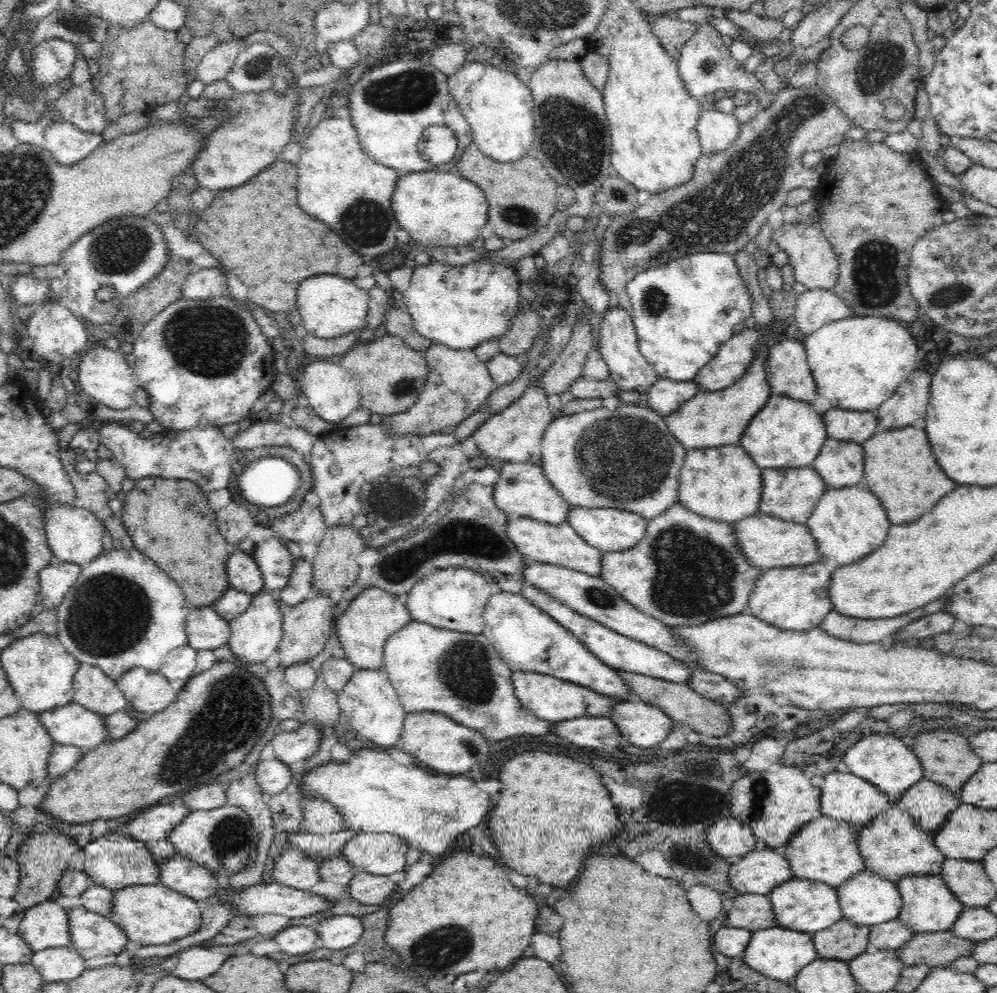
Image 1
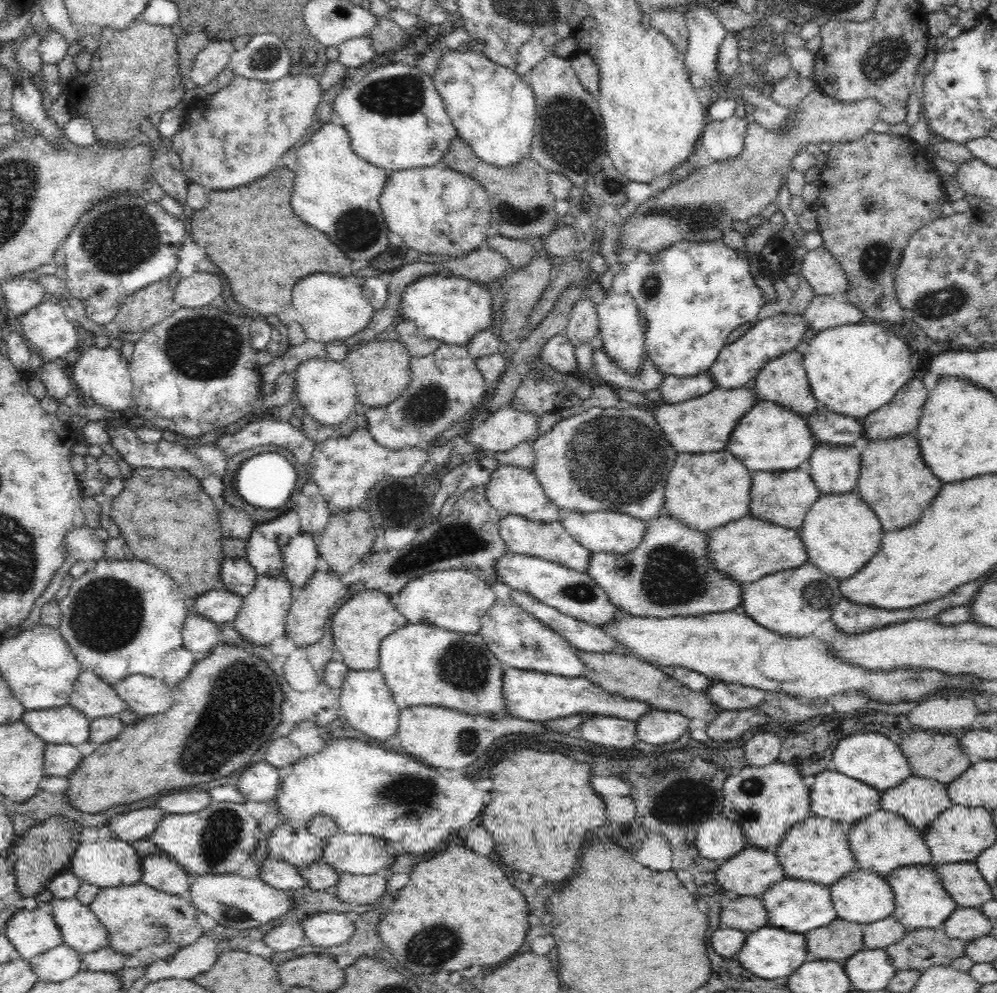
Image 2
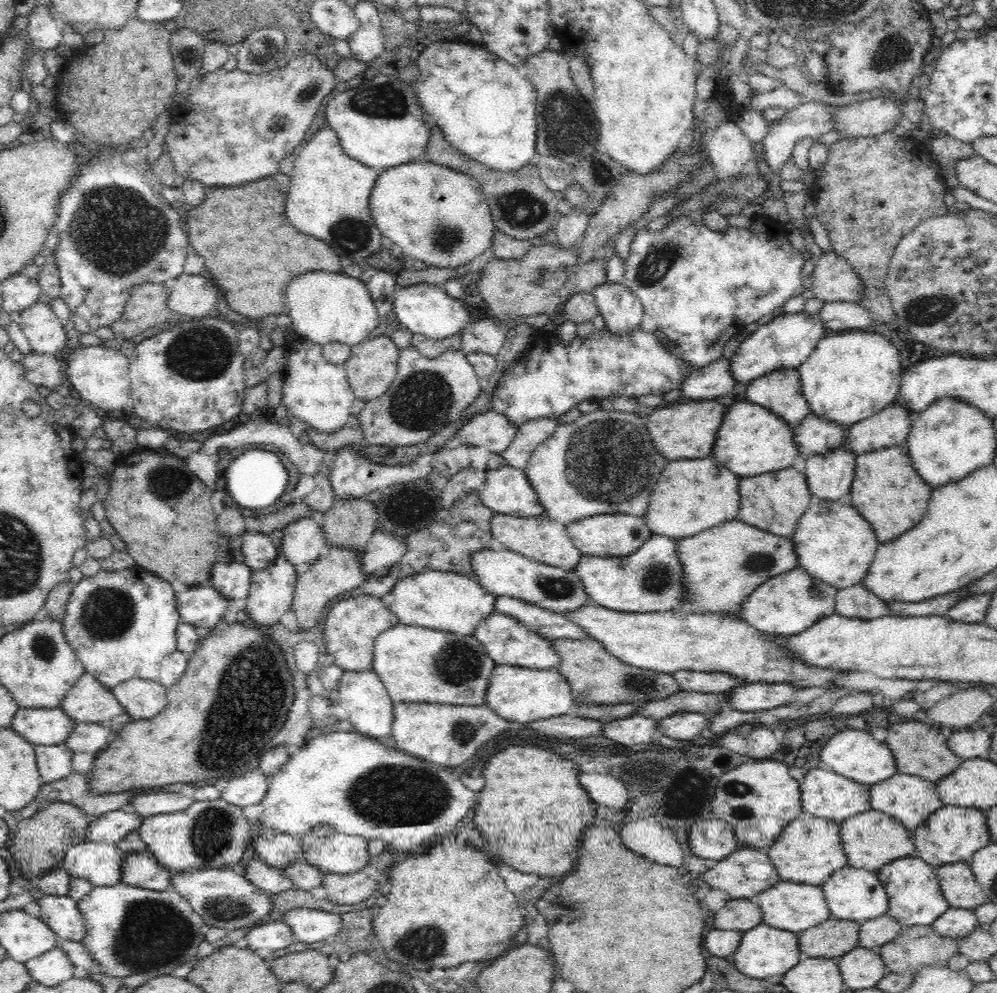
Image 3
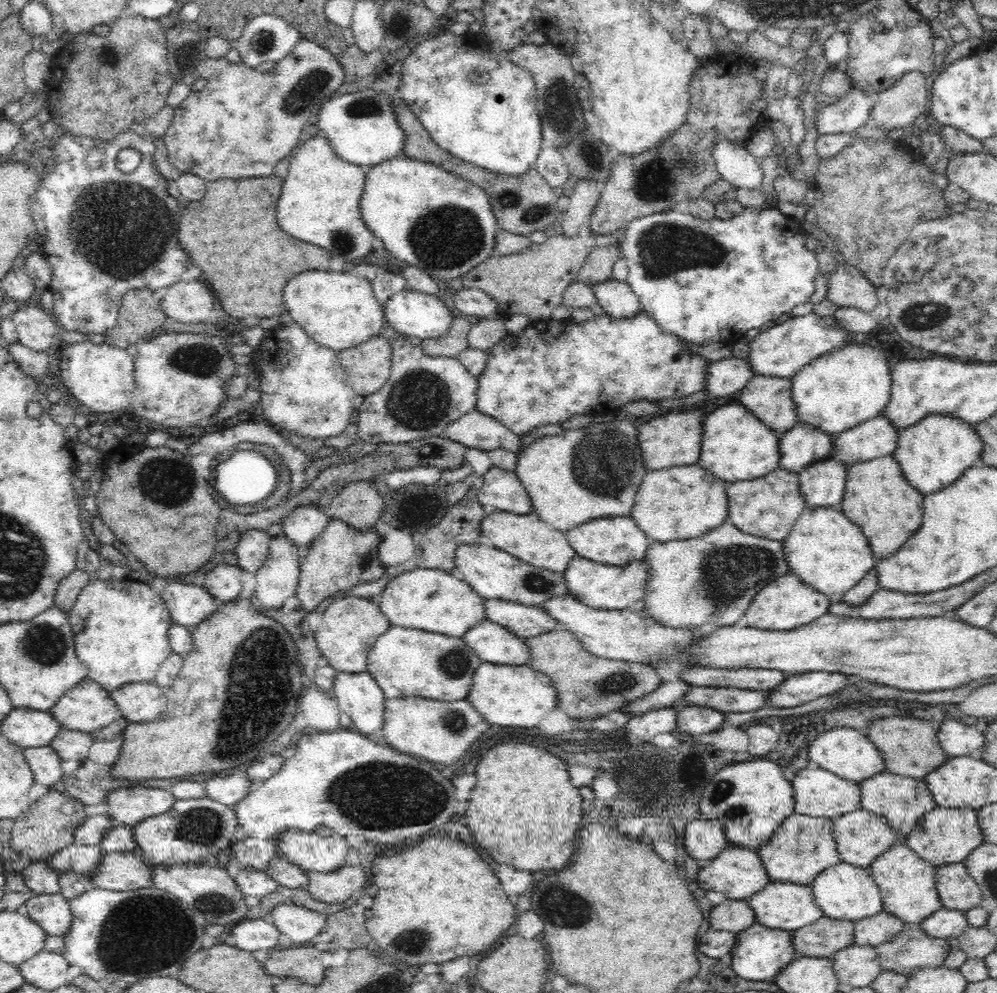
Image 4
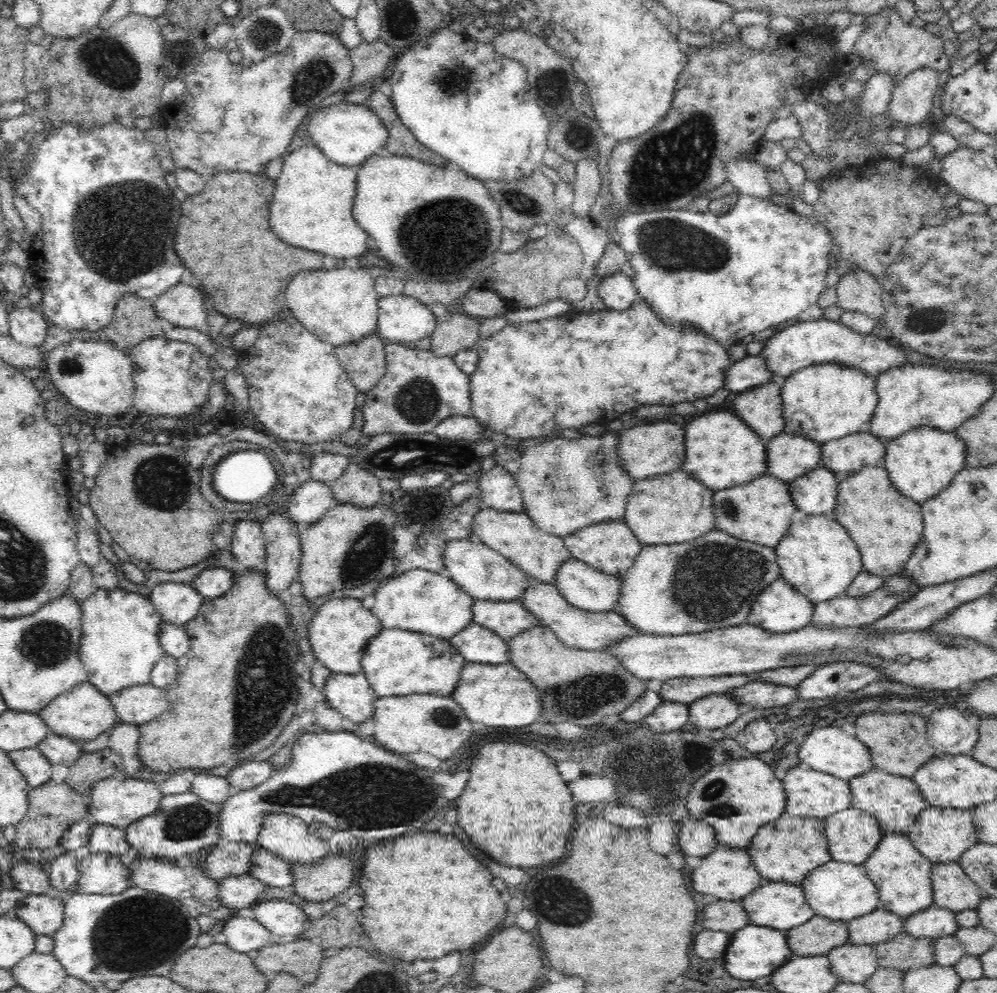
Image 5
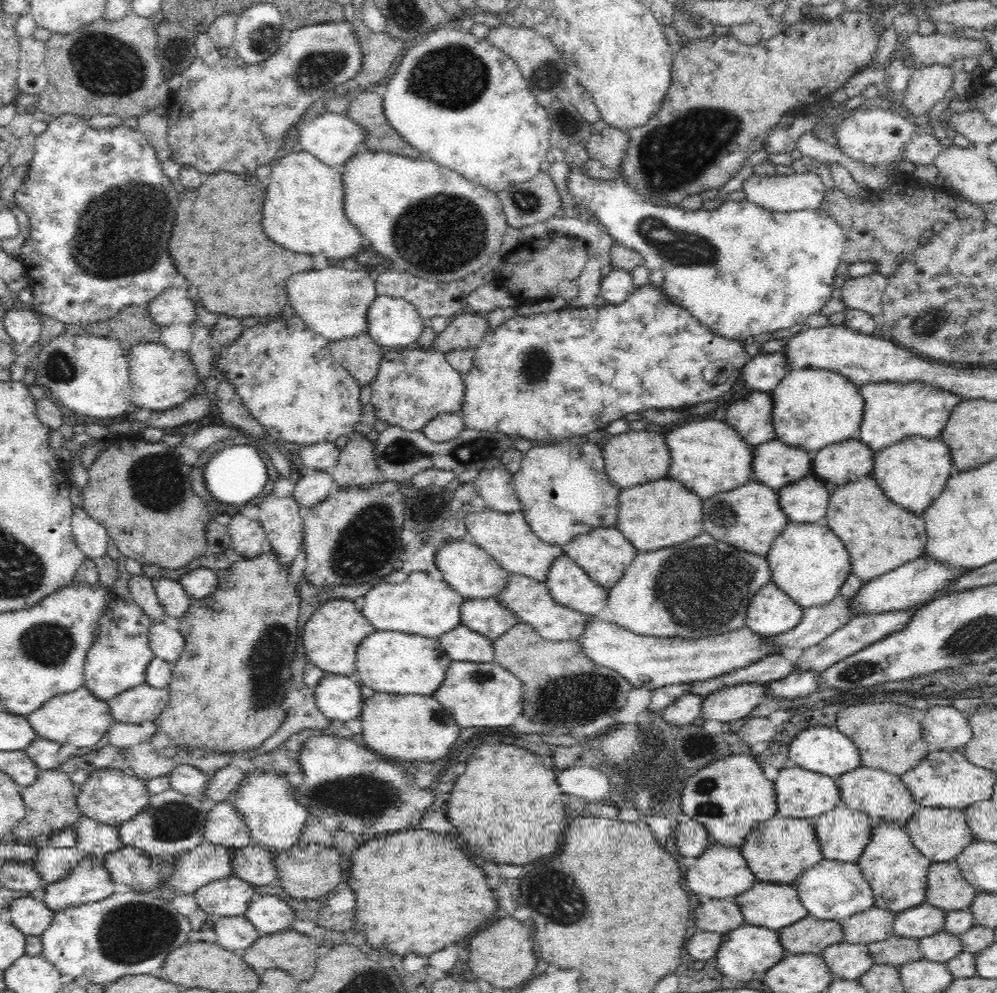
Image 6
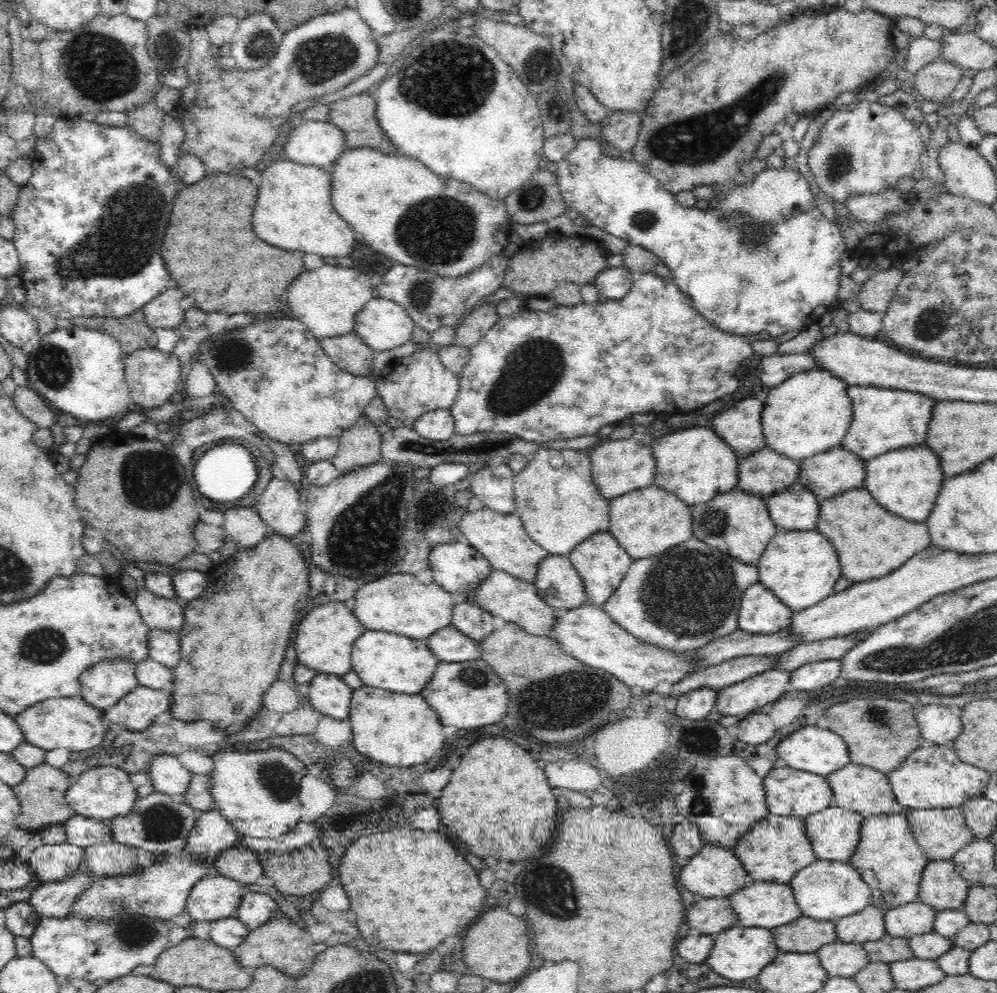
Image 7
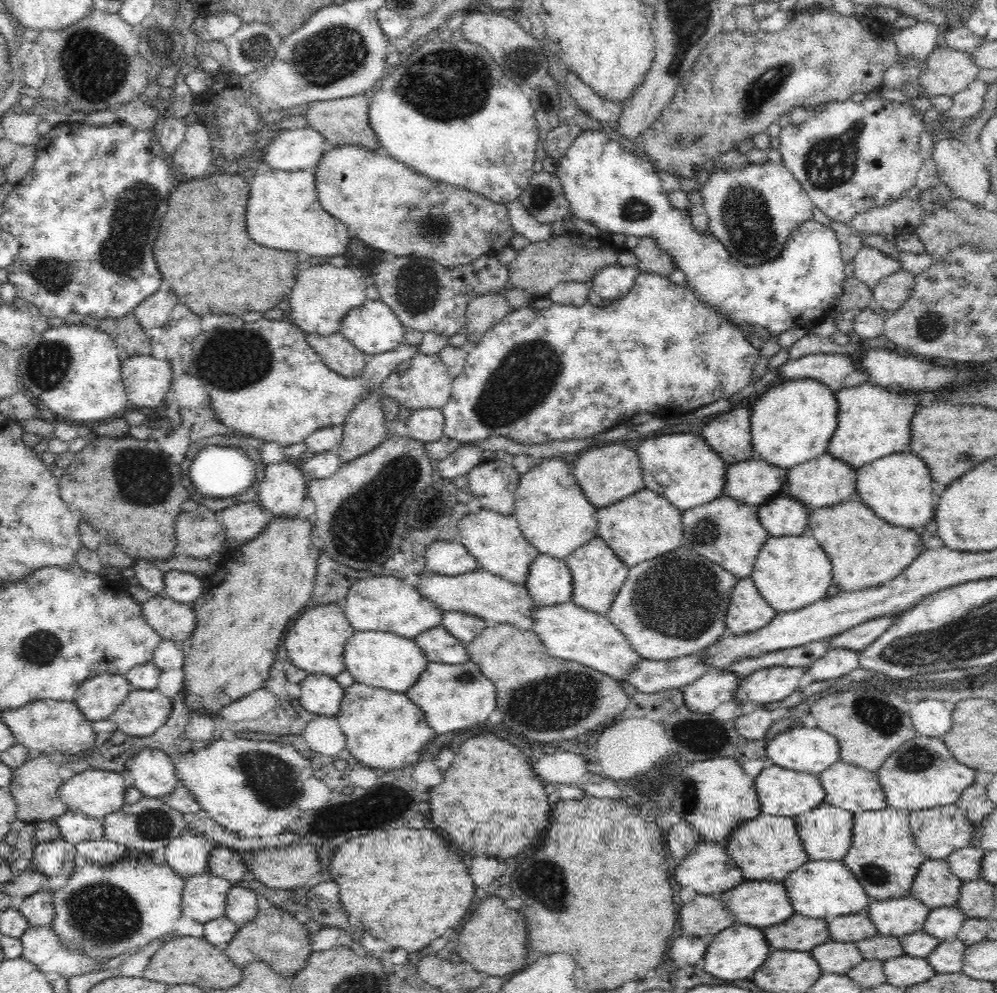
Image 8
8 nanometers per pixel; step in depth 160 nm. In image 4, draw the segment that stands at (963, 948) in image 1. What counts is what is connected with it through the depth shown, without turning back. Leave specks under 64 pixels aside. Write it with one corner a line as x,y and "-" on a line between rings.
906,926
894,940
879,944
875,951
884,971
910,974
910,970
922,966
944,966
952,942
931,938
920,926

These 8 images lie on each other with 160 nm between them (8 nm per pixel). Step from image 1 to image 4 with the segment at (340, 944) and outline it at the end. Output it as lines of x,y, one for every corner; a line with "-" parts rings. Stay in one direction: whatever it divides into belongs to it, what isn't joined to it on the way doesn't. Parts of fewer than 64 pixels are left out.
280,904
268,913
267,919
280,931
278,945
289,949
292,943
310,942
326,926
326,914
306,910
301,904

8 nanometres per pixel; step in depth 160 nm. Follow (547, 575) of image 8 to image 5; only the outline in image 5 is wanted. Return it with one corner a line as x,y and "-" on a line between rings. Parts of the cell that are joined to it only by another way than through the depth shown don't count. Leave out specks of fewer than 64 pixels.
569,556
560,565
553,583
572,606
590,612
606,612
617,605
623,577
604,574

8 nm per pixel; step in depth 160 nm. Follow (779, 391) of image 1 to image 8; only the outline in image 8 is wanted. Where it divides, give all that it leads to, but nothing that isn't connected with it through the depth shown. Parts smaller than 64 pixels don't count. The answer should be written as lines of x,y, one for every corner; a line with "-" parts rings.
744,407
719,413
701,435
726,465
758,458
752,444
751,410

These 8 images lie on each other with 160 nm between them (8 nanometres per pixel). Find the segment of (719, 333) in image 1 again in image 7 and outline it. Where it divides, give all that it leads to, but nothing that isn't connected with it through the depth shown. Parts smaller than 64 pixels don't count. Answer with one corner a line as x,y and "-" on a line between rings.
582,138
557,163
557,182
568,209
578,211
581,220
590,225
658,256
660,262
670,269
671,280
688,295
694,308
716,324
718,329
738,336
757,335
764,330
775,339
790,330
802,331
819,324
823,314
839,304
840,260
847,250
845,239
840,227
828,221
816,207
785,222
776,223
770,232
766,229
760,246
752,248
752,243
744,243
739,228
729,226
728,221
723,220
726,213
720,207
702,211
680,205
642,163
634,159
612,158
602,149
603,145
600,139

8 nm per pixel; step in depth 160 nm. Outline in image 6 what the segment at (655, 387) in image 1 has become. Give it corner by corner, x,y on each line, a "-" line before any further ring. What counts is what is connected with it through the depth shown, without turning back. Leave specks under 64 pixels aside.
764,353
751,357
744,364
740,376
746,388
754,391
773,391
782,378
786,376
788,368
784,353

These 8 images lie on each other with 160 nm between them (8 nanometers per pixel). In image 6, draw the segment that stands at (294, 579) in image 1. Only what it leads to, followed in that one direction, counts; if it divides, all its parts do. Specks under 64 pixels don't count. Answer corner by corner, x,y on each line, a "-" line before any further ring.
316,472
314,475
303,476
295,484
292,497
298,501
302,508
309,509
326,498
333,490
333,480
328,472

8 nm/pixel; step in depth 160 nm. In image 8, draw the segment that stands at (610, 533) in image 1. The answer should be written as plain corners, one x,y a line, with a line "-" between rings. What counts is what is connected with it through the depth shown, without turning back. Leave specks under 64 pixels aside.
598,536
590,540
588,544
579,546
564,559
573,578
571,601
580,608
606,615
616,595
620,592
630,568

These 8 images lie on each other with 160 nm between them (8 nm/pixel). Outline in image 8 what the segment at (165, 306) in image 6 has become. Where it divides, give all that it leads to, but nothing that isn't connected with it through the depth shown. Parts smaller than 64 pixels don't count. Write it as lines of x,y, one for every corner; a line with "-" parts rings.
157,290
133,308
133,314
138,318
142,329
164,327
171,320
174,304
178,302
176,294

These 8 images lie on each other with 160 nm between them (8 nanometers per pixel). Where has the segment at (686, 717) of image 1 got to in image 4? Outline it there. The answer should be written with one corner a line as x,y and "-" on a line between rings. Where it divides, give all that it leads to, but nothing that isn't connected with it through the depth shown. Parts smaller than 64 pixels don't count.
566,629
550,631
527,638
525,643
528,645
529,654
532,657
528,666
544,673
551,679
551,682
554,682
554,686
558,690
557,706
575,721
594,720
594,718
604,716
608,712
620,710
626,704
651,694
662,684
662,679
656,673
655,668
635,662
610,660
592,655
591,652
584,650
583,644
577,640
576,635

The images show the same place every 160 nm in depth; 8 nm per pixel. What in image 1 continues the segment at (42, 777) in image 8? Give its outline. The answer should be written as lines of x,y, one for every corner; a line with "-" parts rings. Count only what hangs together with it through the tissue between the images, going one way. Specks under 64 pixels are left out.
49,827
44,833
31,832
19,846
20,882
13,898
18,902
18,912
51,900
58,893
57,882
64,876
70,858
80,850
80,845
72,837
62,833
56,827

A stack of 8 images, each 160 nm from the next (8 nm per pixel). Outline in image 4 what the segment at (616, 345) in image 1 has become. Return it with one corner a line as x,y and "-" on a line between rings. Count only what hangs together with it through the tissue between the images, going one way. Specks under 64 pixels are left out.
614,278
591,286
597,303
606,314
616,318
632,318
642,312
640,299
627,282

